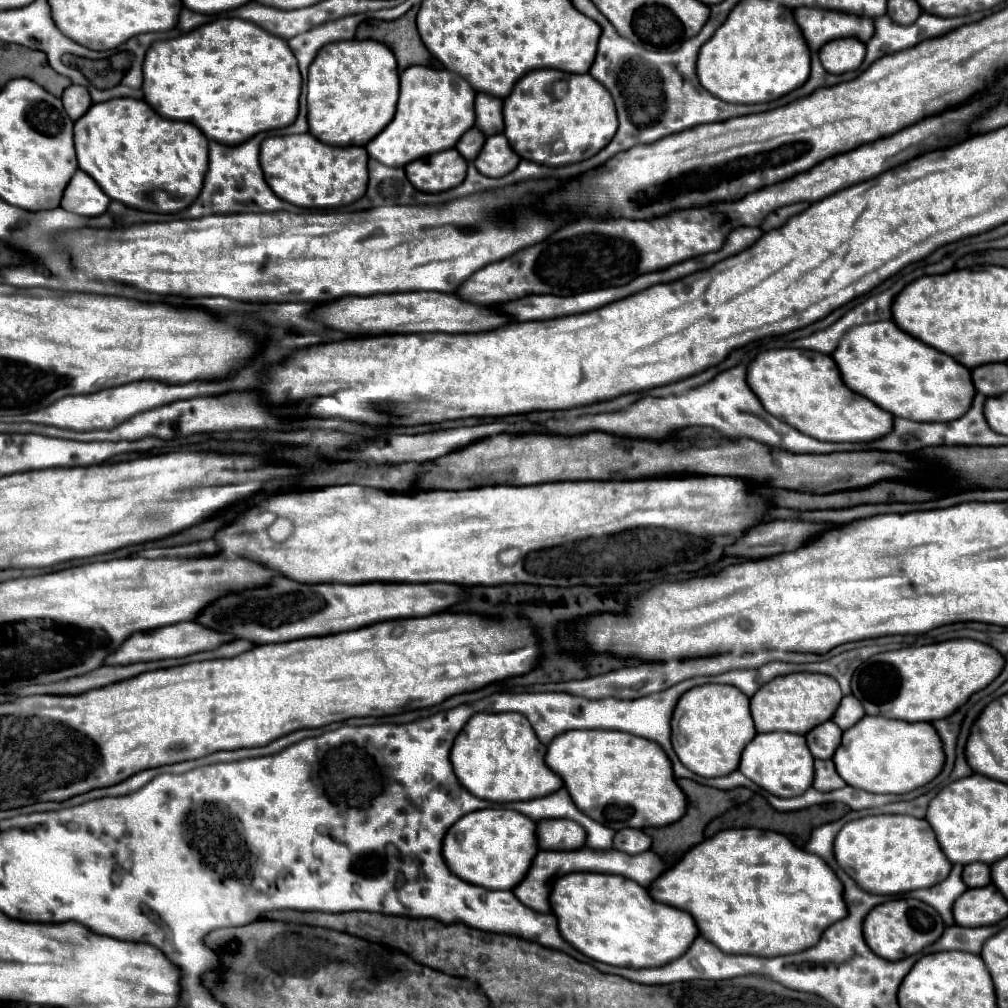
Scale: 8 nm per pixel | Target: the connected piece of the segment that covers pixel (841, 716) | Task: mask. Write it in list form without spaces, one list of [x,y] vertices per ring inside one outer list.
[[[847,695],[841,699],[835,715],[833,715],[833,721],[841,727],[841,729],[849,729],[853,727],[861,717],[865,715],[865,709],[863,705],[853,697],[853,695]]]

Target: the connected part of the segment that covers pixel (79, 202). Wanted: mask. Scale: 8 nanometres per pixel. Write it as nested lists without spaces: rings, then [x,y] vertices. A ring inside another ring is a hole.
[[[77,169],[77,173],[71,177],[63,199],[61,199],[61,207],[65,211],[77,213],[77,215],[85,215],[85,217],[95,217],[107,211],[109,207],[109,197],[101,191],[101,187],[95,183],[95,179],[91,179],[85,171]]]

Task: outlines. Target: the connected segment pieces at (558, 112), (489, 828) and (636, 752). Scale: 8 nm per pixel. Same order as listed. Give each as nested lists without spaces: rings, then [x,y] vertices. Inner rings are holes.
[[[535,69],[521,77],[503,107],[505,135],[513,149],[541,165],[567,165],[599,153],[617,131],[611,93],[589,73],[573,75],[559,69]]]
[[[481,809],[463,815],[449,827],[443,839],[443,859],[447,869],[459,879],[485,889],[513,889],[513,885],[525,877],[529,861],[533,861],[533,853],[539,849],[535,827],[535,821],[509,809]]]
[[[569,731],[557,735],[545,755],[545,763],[557,773],[577,809],[605,827],[663,827],[685,815],[685,795],[675,783],[665,751],[643,737],[621,731]]]

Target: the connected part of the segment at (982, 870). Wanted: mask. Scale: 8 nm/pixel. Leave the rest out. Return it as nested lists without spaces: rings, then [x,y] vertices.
[[[985,863],[965,865],[965,867],[963,867],[963,881],[965,881],[967,887],[989,885],[989,883],[991,883],[991,877],[989,877],[989,865],[985,865]]]

